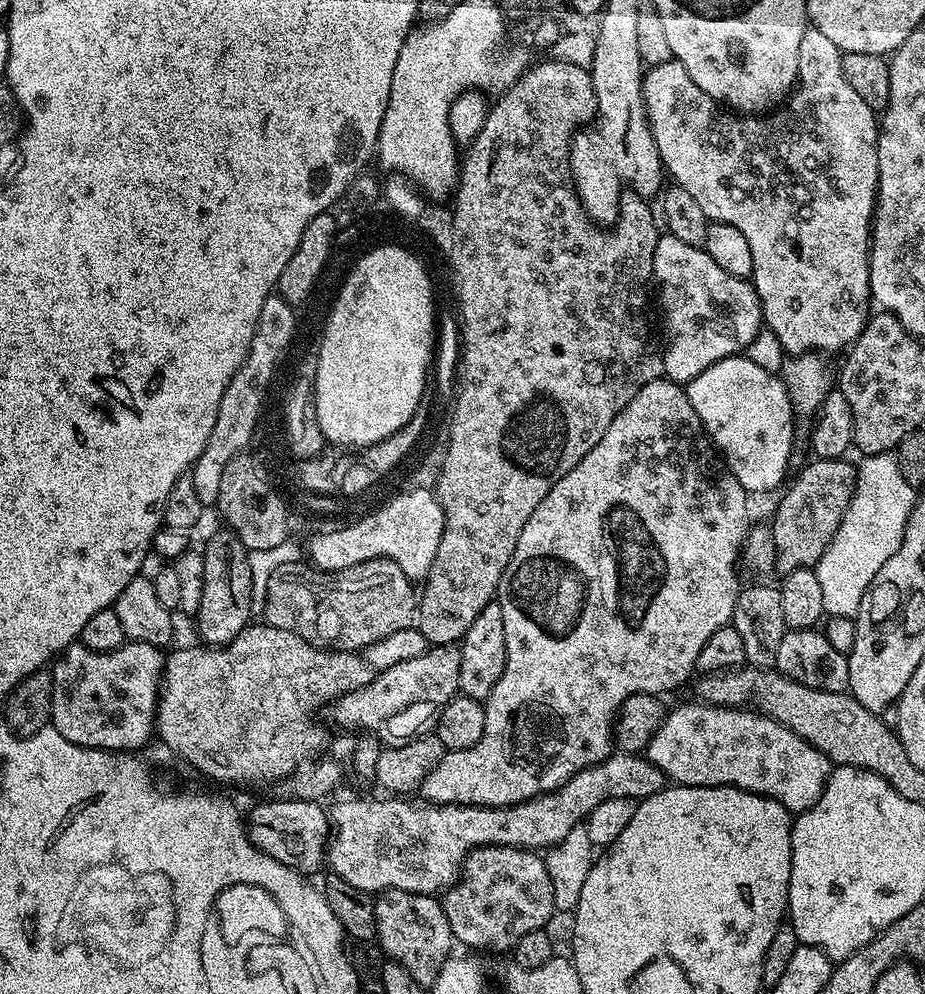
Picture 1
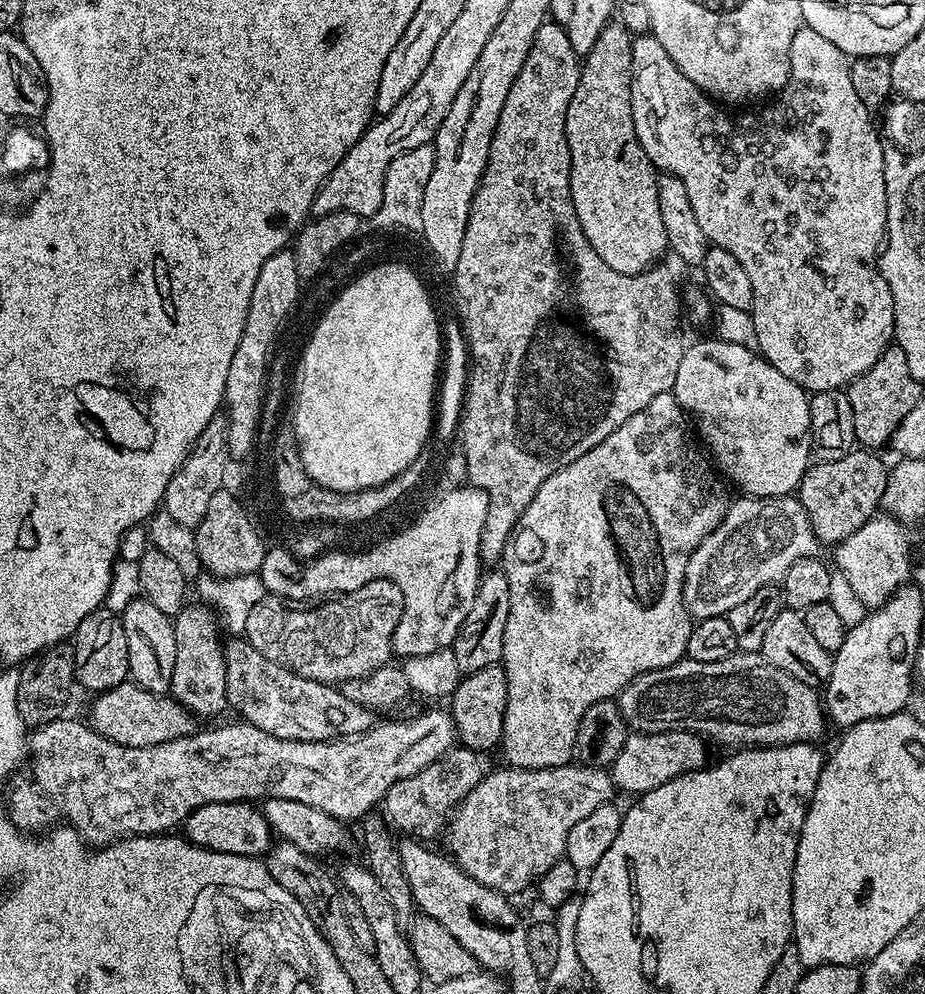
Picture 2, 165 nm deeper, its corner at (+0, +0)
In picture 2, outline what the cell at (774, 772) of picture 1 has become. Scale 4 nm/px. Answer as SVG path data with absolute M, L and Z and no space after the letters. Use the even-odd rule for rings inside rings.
M632 732L622 746L622 754L611 766L612 782L621 793L643 794L662 788L670 778L705 767L710 760L707 746L705 737L694 732Z

